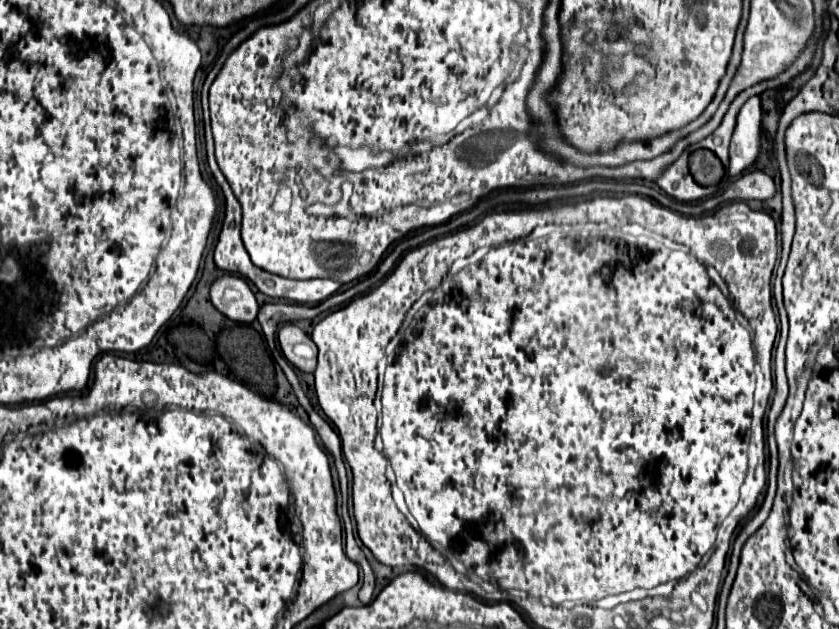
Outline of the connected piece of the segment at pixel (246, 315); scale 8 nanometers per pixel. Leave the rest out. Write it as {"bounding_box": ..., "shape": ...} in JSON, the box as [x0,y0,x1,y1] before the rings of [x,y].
{"bounding_box":[211,274,259,322],"shape":[[[225,274],[211,284],[211,304],[235,322],[253,322],[259,310],[255,294],[241,276]]]}

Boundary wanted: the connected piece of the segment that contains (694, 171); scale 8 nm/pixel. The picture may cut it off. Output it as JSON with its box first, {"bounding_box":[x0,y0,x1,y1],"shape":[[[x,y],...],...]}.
{"bounding_box":[689,152,725,186],"shape":[[[691,152],[689,154],[689,172],[695,178],[695,182],[709,186],[709,184],[717,184],[723,174],[725,168],[721,164],[721,160],[717,160],[717,156],[713,156],[713,152]]]}

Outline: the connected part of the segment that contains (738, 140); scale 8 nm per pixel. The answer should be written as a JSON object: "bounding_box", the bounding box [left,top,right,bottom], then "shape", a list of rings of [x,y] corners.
{"bounding_box":[729,96,761,176],"shape":[[[751,96],[737,114],[737,124],[733,130],[733,140],[729,144],[729,168],[731,176],[739,176],[751,166],[759,152],[759,134],[761,134],[761,102],[757,96]]]}

